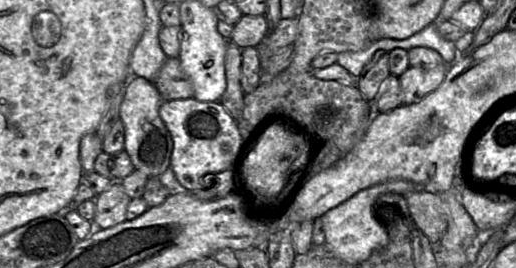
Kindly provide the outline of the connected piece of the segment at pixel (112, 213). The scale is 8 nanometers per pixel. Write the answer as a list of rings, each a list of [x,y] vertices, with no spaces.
[[[121,182],[112,185],[95,198],[96,212],[92,223],[98,229],[107,229],[126,220],[126,210],[131,198],[125,193]]]

